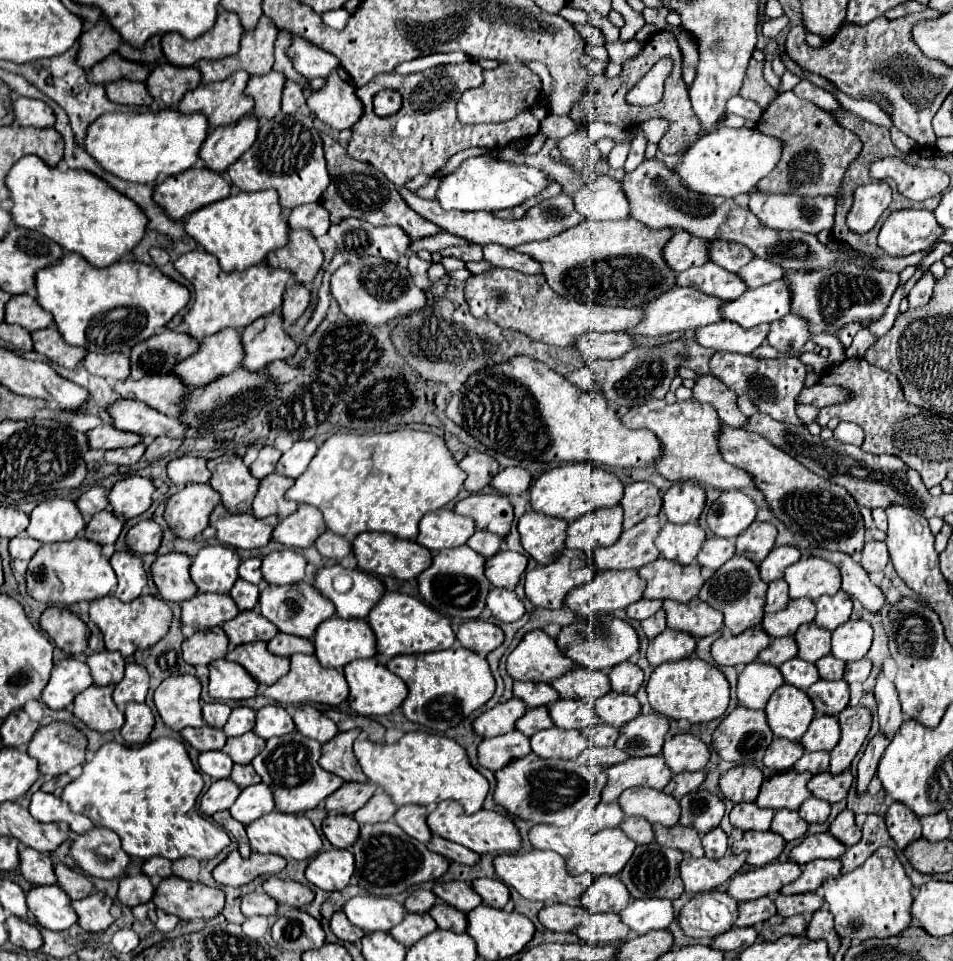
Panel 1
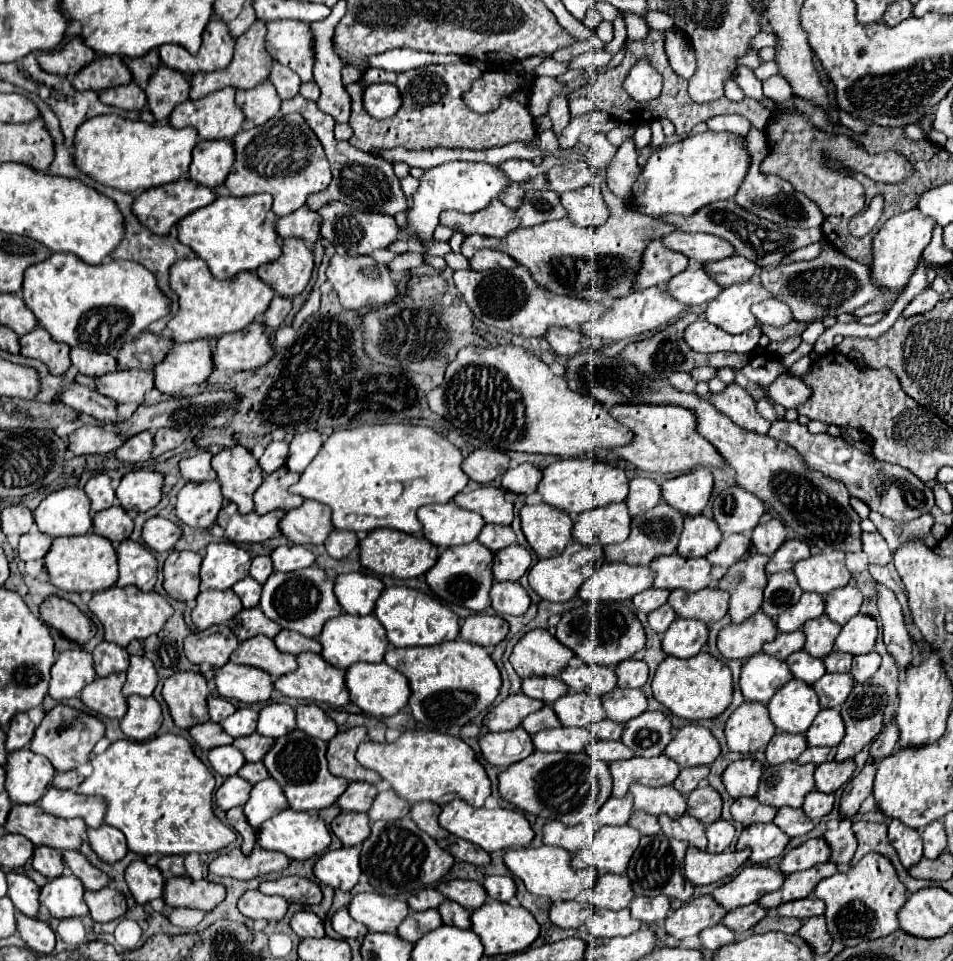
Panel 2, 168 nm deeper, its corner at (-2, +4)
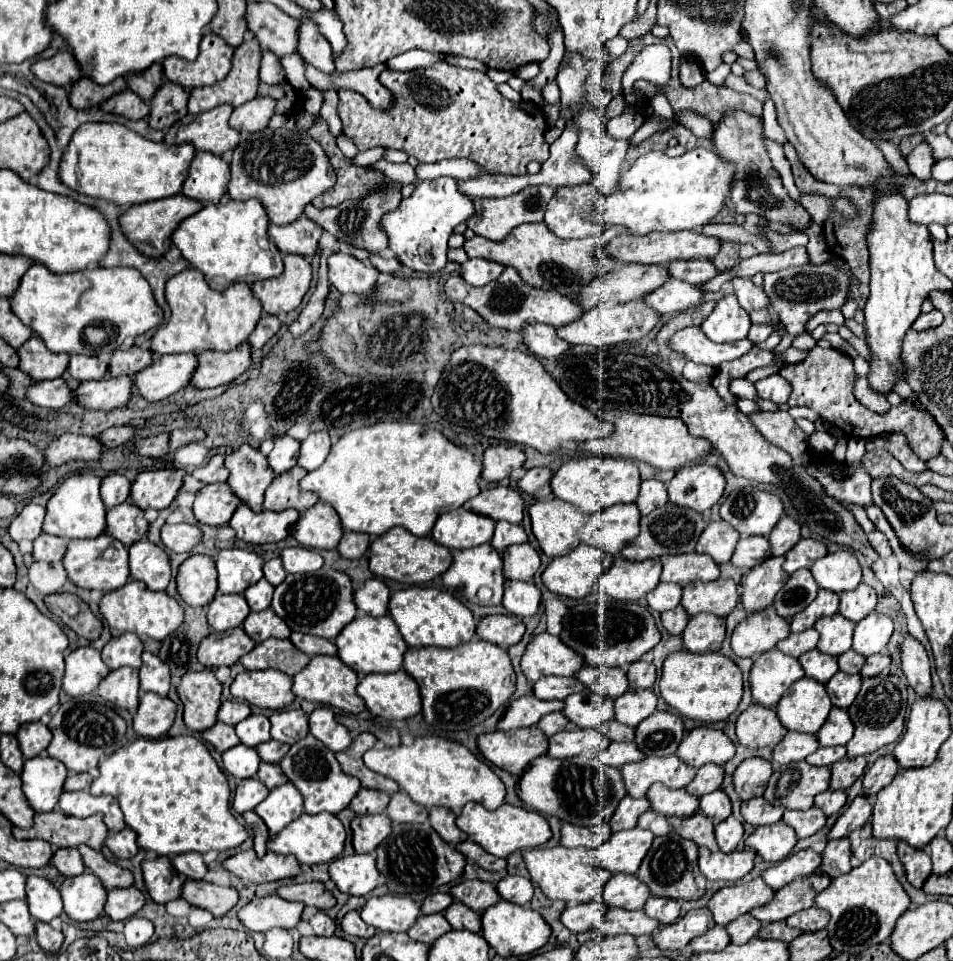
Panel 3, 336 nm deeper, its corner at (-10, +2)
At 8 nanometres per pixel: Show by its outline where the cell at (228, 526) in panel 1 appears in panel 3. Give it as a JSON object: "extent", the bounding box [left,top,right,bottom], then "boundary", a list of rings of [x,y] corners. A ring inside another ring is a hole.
{"extent":[230,504,298,544],"boundary":[[[240,504],[234,512],[230,526],[236,530],[236,538],[250,544],[280,542],[290,532],[298,520],[298,512],[288,508],[282,512],[252,512],[246,504]]]}

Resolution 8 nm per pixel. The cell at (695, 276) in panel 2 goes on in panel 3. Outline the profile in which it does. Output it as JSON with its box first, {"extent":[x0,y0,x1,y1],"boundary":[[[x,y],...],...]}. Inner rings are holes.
{"extent":[644,280,702,314],"boundary":[[[668,280],[658,290],[650,292],[644,302],[658,314],[670,314],[670,312],[682,312],[686,308],[698,306],[702,300],[702,290],[694,284],[688,284],[684,280]]]}

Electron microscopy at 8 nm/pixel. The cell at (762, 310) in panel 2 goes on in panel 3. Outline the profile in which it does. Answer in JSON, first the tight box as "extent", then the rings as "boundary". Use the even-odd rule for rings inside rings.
{"extent":[730,278,770,312],"boundary":[[[732,278],[730,282],[732,282],[734,294],[744,310],[752,312],[754,308],[770,308],[770,300],[764,294],[764,290],[756,288],[750,278]]]}

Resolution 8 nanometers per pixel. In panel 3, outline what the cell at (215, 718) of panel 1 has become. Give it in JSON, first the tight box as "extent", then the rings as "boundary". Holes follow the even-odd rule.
{"extent":[218,700,252,724],"boundary":[[[228,700],[220,706],[218,710],[218,720],[224,722],[224,724],[238,724],[240,720],[248,718],[252,712],[250,712],[250,706],[246,702],[236,702],[236,700]]]}

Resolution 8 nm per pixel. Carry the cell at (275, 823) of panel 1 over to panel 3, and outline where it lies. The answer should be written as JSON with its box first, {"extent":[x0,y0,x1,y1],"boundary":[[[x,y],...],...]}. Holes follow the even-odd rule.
{"extent":[268,812,346,864],"boundary":[[[320,812],[316,816],[302,814],[268,842],[268,850],[292,850],[292,852],[276,852],[276,854],[292,854],[300,864],[324,864],[324,862],[332,862],[342,854],[344,840],[346,840],[346,830],[334,814],[328,812]]]}

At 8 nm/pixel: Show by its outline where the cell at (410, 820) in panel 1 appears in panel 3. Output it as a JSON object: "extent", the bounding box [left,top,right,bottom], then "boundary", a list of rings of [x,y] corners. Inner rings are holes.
{"extent":[430,808,468,846],"boundary":[[[430,808],[430,824],[432,828],[446,840],[448,844],[456,846],[458,842],[464,842],[468,836],[456,826],[456,816],[448,808]]]}

